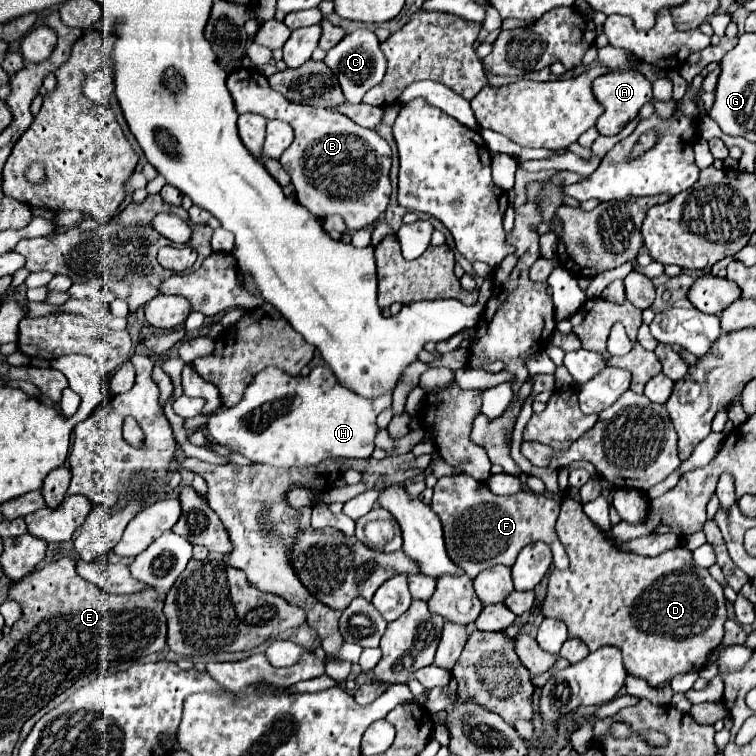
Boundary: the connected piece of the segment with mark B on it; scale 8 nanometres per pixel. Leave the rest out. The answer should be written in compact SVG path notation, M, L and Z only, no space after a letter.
M238 68L230 72L226 86L234 98L238 114L256 112L268 120L284 120L294 128L294 146L286 148L280 164L292 178L296 200L316 218L324 220L338 214L344 218L348 230L360 230L370 226L386 210L392 192L392 150L376 130L358 126L348 116L330 108L310 108L288 102L282 94L272 90L266 76L254 68Z

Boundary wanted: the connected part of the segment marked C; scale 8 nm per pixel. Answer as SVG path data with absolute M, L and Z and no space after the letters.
M358 28L350 34L346 34L332 50L328 50L324 62L336 74L336 78L344 90L344 96L350 104L360 104L364 94L372 86L376 86L386 72L386 58L380 50L380 42L378 42L376 34L368 28Z

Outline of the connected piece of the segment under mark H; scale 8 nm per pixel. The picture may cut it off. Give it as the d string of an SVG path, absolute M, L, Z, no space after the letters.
M325 364L316 366L308 376L290 376L270 366L254 376L238 406L222 408L208 420L208 434L250 462L276 468L318 466L328 458L368 458L378 430L376 416L390 402L390 394L368 400L342 388Z

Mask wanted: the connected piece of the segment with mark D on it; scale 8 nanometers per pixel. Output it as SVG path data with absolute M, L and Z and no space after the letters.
M572 498L562 502L556 532L568 552L570 568L564 572L552 570L550 574L548 594L542 604L542 614L546 618L562 620L568 626L568 636L584 640L590 652L606 644L618 646L622 650L626 672L646 680L653 687L670 682L678 674L700 672L706 668L710 654L724 640L724 622L728 618L726 598L722 586L708 570L694 566L692 552L686 546L672 548L658 556L624 552L610 542L606 532L582 512L582 504Z

